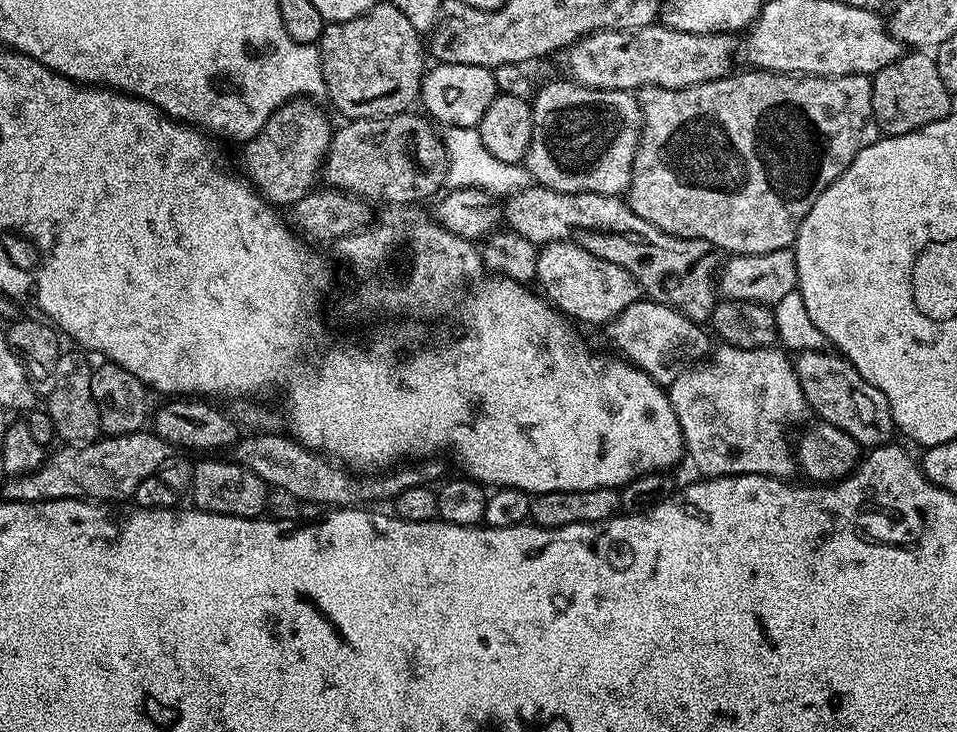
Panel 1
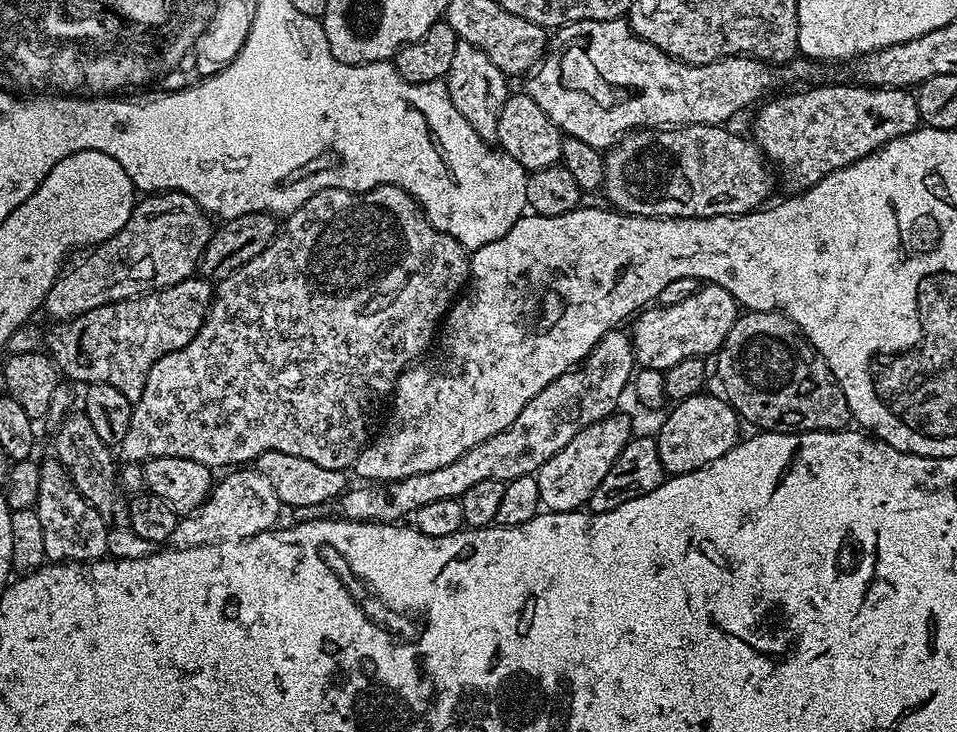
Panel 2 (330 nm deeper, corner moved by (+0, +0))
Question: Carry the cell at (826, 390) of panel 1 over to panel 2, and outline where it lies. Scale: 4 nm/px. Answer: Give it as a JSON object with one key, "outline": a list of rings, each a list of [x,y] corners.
{"outline":[[[749,312],[737,315],[734,326],[730,330],[730,334],[726,334],[724,344],[720,351],[715,353],[716,368],[714,364],[714,376],[720,379],[722,395],[725,400],[731,404],[732,409],[736,411],[736,415],[741,421],[757,424],[755,427],[760,430],[775,430],[778,432],[838,432],[849,427],[852,420],[852,411],[848,409],[846,402],[846,394],[842,394],[840,383],[834,378],[834,374],[830,370],[830,366],[818,354],[818,350],[811,344],[801,332],[800,327],[793,322],[789,316],[785,316],[783,312]]]}

